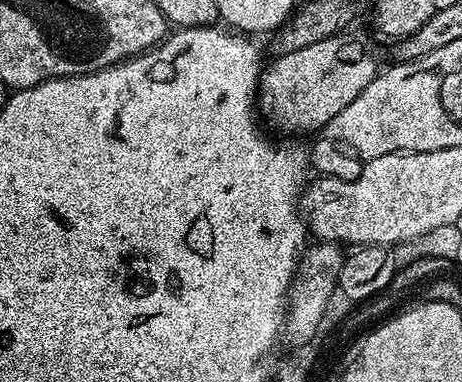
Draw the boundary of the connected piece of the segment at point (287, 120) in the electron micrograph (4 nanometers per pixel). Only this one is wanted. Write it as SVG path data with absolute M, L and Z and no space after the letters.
M346 35L326 37L302 50L269 61L259 79L256 91L256 108L265 123L267 120L272 127L279 128L282 132L315 131L314 133L317 133L325 128L328 122L332 122L332 118L336 118L336 114L340 114L344 106L351 104L372 83L380 71L380 65L374 61L369 46L360 37Z

